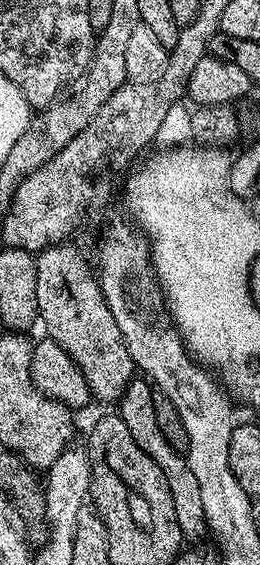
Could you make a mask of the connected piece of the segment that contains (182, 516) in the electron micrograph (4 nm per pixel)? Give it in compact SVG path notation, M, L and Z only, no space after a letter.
M135 379L128 383L122 393L122 398L116 403L116 415L124 419L124 427L132 434L132 439L164 471L164 479L168 483L168 491L172 491L172 507L176 507L176 523L180 523L183 538L207 536L206 516L204 515L204 502L200 496L200 486L196 483L196 475L192 475L192 467L186 455L176 451L168 439L160 431L156 420L156 406L153 405L154 389L151 382L146 379Z

